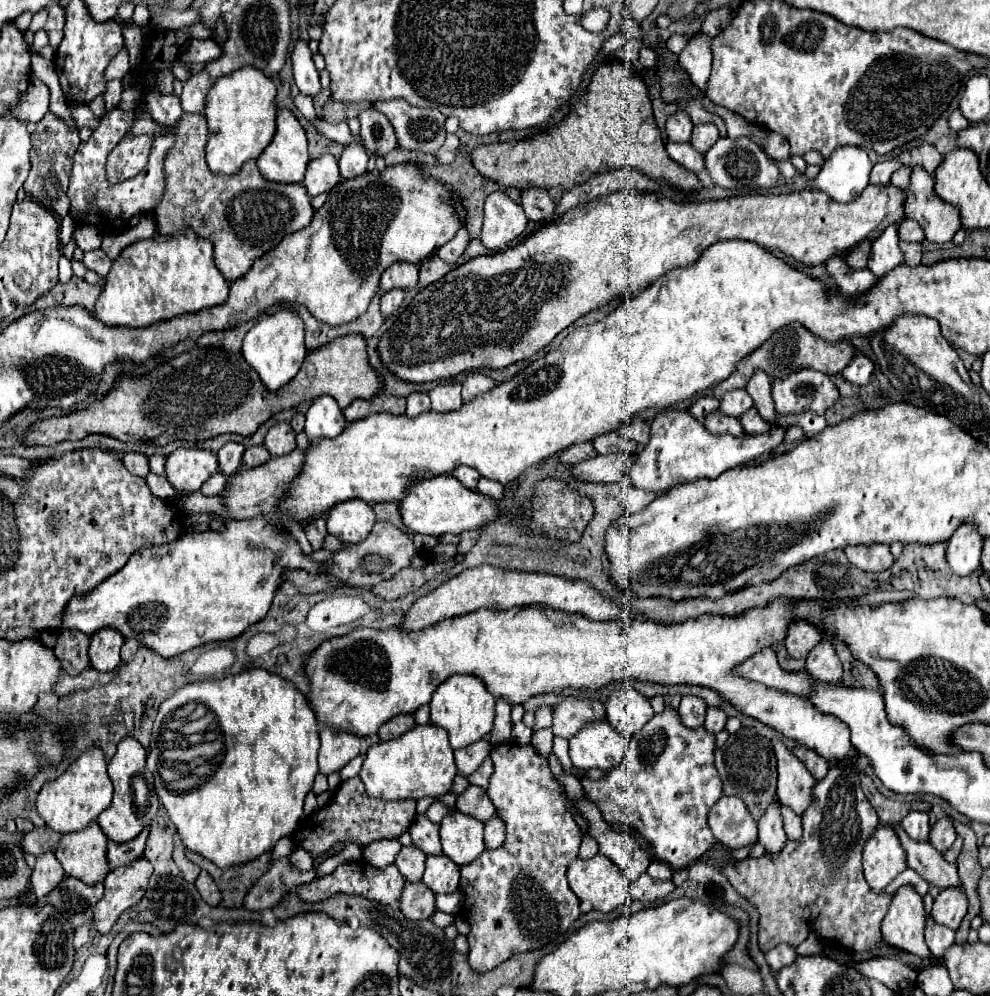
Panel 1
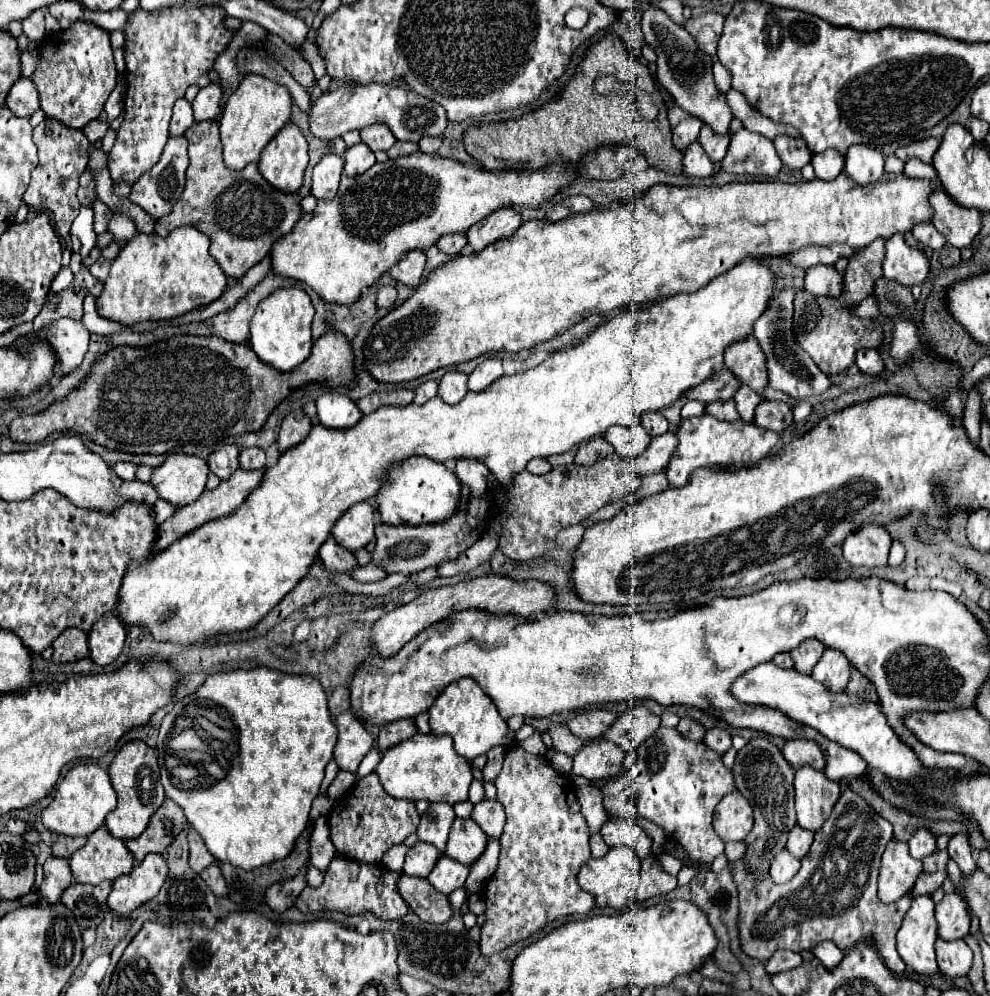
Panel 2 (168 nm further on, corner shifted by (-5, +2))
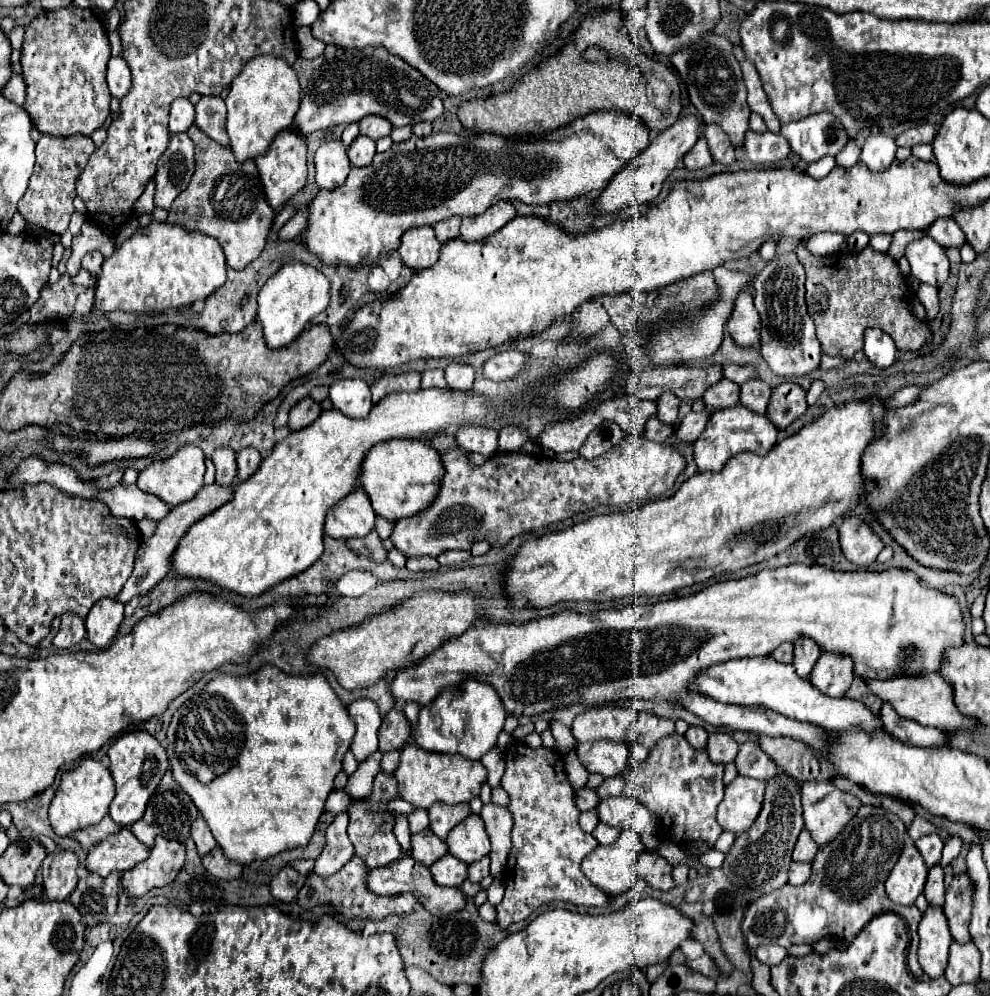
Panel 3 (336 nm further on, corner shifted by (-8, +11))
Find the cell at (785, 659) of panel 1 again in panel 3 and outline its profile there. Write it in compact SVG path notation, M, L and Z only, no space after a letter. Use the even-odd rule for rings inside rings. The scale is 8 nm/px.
M782 643L780 647L776 647L772 657L778 659L780 663L792 663L792 659L794 659L794 647L792 647L792 643Z

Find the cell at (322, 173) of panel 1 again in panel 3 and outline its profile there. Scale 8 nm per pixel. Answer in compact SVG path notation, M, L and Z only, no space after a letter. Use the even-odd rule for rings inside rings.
M326 141L314 157L316 163L316 183L322 189L338 189L344 185L350 173L350 161L342 141Z

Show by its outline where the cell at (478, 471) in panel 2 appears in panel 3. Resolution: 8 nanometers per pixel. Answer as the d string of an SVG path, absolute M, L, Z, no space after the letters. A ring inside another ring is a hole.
M462 427L456 433L456 441L466 453L480 453L488 459L492 457L492 453L496 453L498 433L486 427Z

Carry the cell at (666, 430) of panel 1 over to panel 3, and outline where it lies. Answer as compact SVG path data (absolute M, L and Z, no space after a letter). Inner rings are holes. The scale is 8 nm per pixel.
M744 405L714 409L712 417L708 419L708 425L704 427L704 433L700 433L700 437L694 441L694 463L700 473L706 471L718 473L724 467L724 463L740 451L754 451L758 455L766 455L768 449L774 447L776 435L778 429L766 415L752 413Z

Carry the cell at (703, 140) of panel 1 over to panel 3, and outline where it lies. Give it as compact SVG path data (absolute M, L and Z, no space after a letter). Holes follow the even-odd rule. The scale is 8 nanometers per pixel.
M706 125L704 127L704 137L708 141L708 147L710 147L710 153L712 153L714 161L720 161L720 163L726 163L726 165L734 161L736 149L730 143L728 135L718 125Z

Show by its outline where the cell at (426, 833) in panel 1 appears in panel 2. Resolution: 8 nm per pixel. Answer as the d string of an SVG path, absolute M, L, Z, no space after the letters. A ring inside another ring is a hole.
M449 804L429 806L421 816L421 824L417 828L419 840L435 844L441 852L445 852L445 844L447 844L447 836L453 820L455 820L453 806Z

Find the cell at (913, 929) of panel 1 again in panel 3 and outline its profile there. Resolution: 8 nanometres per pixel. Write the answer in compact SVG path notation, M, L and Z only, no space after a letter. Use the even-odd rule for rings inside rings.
M928 905L918 925L918 937L920 937L918 945L920 967L928 977L932 979L940 977L946 969L948 947L952 943L952 935L948 931L942 907Z

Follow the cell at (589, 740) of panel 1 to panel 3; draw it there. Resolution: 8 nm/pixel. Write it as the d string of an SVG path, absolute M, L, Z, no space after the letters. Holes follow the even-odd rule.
M618 741L578 743L576 753L580 763L590 773L600 773L604 777L616 777L628 765L628 747L626 743L618 743Z

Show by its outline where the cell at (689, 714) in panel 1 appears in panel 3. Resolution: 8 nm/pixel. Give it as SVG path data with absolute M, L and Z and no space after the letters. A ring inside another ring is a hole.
M690 725L684 737L688 739L688 743L690 743L692 747L700 749L700 747L706 747L706 739L708 739L708 733L706 733L702 727L694 727L694 725Z

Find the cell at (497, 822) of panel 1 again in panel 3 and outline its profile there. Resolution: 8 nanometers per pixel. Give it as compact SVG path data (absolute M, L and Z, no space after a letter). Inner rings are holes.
M488 855L482 857L480 861L474 861L472 865L468 865L468 881L472 881L472 883L480 883L484 877L488 877L488 873L490 873Z

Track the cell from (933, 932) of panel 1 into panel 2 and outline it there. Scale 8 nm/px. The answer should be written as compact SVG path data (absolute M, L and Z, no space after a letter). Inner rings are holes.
M937 940L937 964L939 972L945 976L967 976L971 964L973 964L973 952L971 948L961 940L961 942L945 942Z

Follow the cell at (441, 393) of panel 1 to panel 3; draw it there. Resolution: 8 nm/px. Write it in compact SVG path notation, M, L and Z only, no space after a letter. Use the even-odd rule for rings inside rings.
M450 363L450 365L446 365L444 373L446 373L446 383L450 389L458 389L458 391L470 391L472 389L476 373L470 365Z

